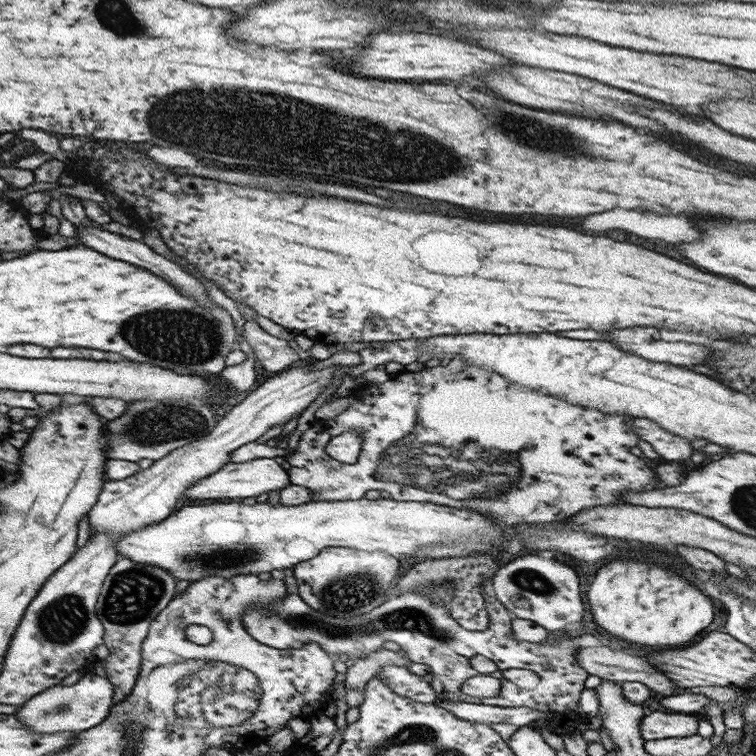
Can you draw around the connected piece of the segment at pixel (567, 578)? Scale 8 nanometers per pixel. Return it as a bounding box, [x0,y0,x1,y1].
[491,554,583,631]

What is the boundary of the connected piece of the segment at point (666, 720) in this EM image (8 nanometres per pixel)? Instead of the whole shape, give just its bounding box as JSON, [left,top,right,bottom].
[639,711,697,741]

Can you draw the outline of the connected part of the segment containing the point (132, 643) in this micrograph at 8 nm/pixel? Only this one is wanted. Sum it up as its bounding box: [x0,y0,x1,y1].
[95,557,176,704]

